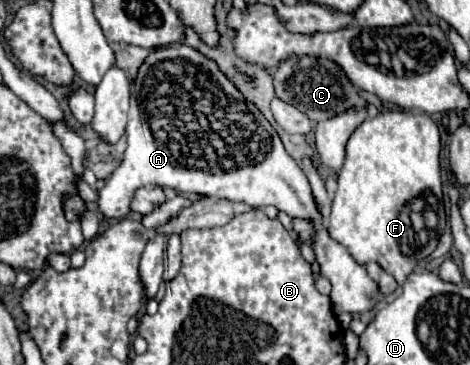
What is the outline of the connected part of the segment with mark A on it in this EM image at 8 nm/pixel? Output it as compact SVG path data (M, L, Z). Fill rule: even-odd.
M178 46L160 48L144 60L130 92L126 126L128 148L122 164L98 192L98 206L106 218L126 216L134 190L142 186L196 192L202 196L244 202L254 208L276 206L290 218L314 224L312 250L322 276L332 282L330 298L336 314L366 314L378 304L376 282L370 280L366 268L358 264L342 244L334 242L322 224L304 170L286 154L280 136L260 110L244 100L212 60L188 46L186 54L184 48ZM184 64L186 74L180 74Z

